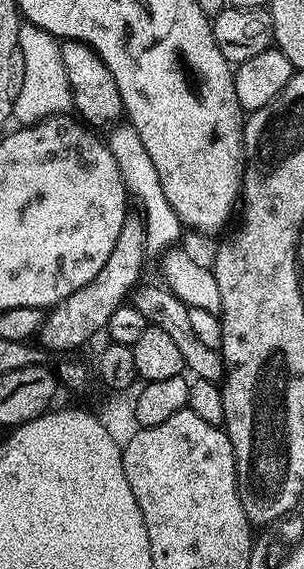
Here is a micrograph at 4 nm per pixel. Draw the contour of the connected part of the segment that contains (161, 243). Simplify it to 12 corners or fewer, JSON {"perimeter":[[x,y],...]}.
{"perimeter":[[115,127],[108,143],[126,191],[142,207],[147,253],[184,233],[140,134]]}

